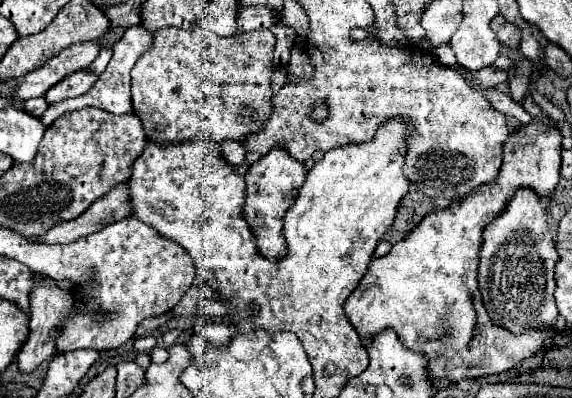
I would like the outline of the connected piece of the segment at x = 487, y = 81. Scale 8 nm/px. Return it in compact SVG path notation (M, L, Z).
M494 65L484 67L480 71L466 71L466 75L480 87L496 87L498 83L508 79L508 73L504 69L498 69Z

